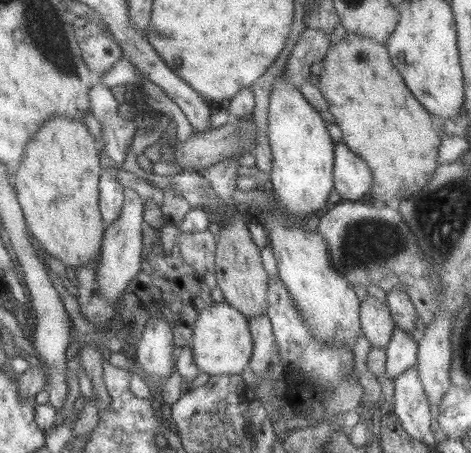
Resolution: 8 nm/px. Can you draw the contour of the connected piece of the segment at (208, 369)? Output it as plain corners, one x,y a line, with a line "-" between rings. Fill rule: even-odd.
224,301
203,308
194,322
190,345
198,371
209,376
240,375
247,368
253,350
246,317

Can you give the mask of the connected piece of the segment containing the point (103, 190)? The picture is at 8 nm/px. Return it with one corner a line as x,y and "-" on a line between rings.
114,165
106,167
98,178
98,208
105,226
119,217
123,205
124,187
117,180
117,169

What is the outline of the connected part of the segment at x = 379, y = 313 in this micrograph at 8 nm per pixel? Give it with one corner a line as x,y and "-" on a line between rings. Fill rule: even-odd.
367,295
358,307
358,316
360,332
367,337
371,348
385,347
394,329
394,323
386,306
377,298

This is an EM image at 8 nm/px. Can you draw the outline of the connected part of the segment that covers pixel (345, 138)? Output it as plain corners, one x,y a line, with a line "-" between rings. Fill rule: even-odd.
345,33
341,40
327,49
322,58
317,86
321,96
327,101
327,110
331,113
334,124
341,131
342,142
361,157
371,171
371,190
367,201
387,203
395,196
399,200
407,199
427,185
437,168
440,138
433,130
429,112
413,97
401,75
393,67
384,44
373,39
360,38
357,34

